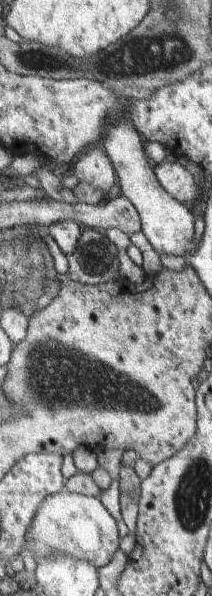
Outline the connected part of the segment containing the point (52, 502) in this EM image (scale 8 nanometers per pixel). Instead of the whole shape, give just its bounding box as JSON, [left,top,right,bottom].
[33,489,120,571]

